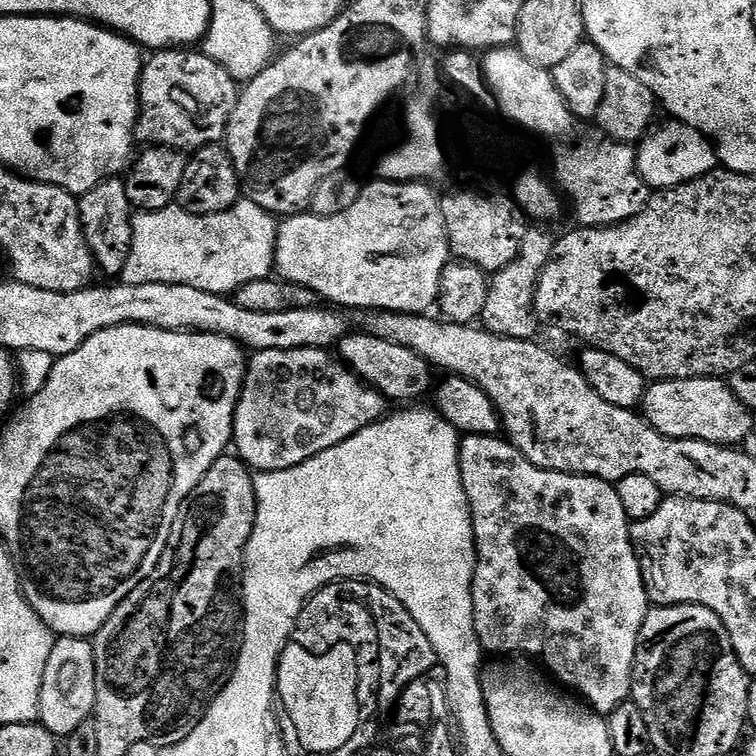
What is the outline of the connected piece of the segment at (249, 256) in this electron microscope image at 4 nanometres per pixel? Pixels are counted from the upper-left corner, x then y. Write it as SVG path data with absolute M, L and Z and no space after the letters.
M241 198L233 208L213 216L194 216L179 206L159 208L156 212L137 211L132 217L132 245L128 248L128 261L119 269L121 281L130 286L143 284L185 284L194 290L228 296L247 283L266 280L273 275L274 262L270 248L276 244L278 220L254 201Z

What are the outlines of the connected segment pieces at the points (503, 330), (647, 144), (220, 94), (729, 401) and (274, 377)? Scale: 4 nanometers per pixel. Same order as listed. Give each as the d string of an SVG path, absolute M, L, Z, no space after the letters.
M544 226L529 227L526 242L522 242L522 250L518 250L518 258L514 258L510 266L506 266L489 279L486 310L482 310L480 315L485 329L510 339L537 339L536 331L542 324L536 310L536 288L540 284L540 275L544 267L552 260L556 242L557 237L551 236Z
M675 118L667 122L669 124L664 124L661 128L653 127L643 137L644 145L639 145L636 154L636 171L649 189L673 188L694 178L702 178L708 172L717 171L718 152L709 137L691 124L683 124Z
M160 50L149 56L152 57L149 60L147 57L140 74L140 114L136 122L136 136L139 139L148 140L144 142L147 142L149 145L156 146L161 144L165 148L174 148L177 150L189 150L188 148L199 150L219 145L228 135L228 124L232 121L232 115L234 114L234 106L236 105L238 95L238 82L236 79L221 64L208 59L203 51L200 50Z
M695 376L689 380L657 380L644 391L642 416L662 435L696 439L707 444L740 446L752 432L754 413L732 392L723 379Z
M329 349L262 350L253 351L251 356L248 373L242 376L238 388L240 401L236 404L236 412L234 408L230 416L230 440L235 455L257 473L290 470L320 452L346 442L346 438L358 434L366 426L377 424L389 411L390 404L383 393L360 379L341 361L339 355L333 354Z

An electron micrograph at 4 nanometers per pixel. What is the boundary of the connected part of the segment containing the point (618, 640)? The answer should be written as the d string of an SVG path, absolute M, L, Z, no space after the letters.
M465 435L458 447L476 535L472 605L481 649L535 658L565 689L579 694L597 712L611 714L631 697L632 670L643 626L640 616L646 619L650 615L649 585L640 588L645 569L636 572L638 564L624 560L628 556L624 544L616 536L604 536L604 532L612 532L612 524L624 524L625 520L612 520L612 516L620 516L622 498L616 500L618 494L608 492L604 483L596 484L596 476L575 476L573 472L551 472L534 466L499 435Z

